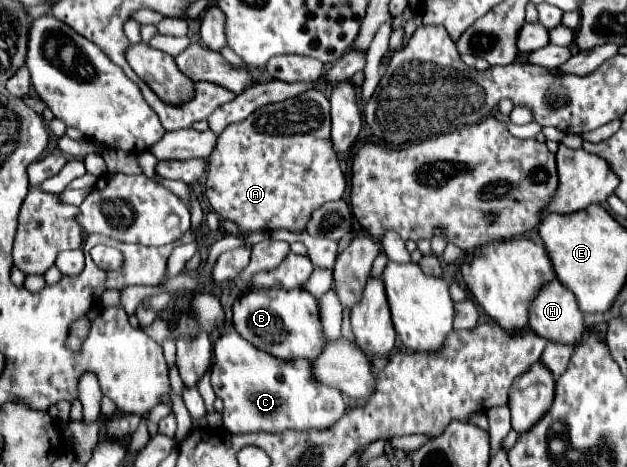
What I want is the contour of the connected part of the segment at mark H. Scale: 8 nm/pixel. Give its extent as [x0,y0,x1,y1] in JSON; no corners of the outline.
[529,279,585,341]

